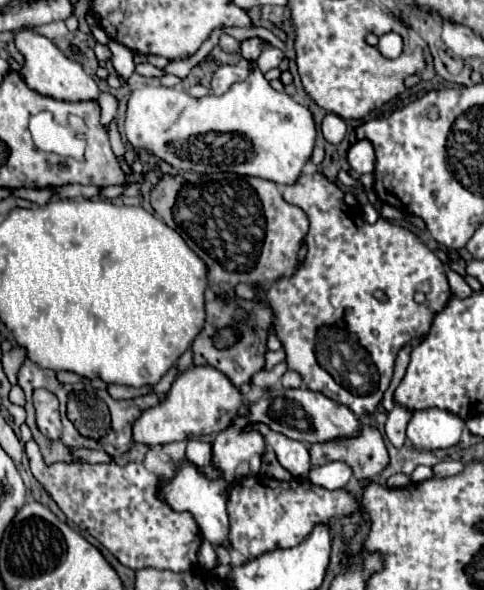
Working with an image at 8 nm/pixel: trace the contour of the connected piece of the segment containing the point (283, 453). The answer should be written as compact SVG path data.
M255 425L255 429L263 433L267 445L275 449L277 461L279 461L293 477L303 477L303 479L307 479L311 465L309 465L309 451L307 451L305 443L295 441L295 439L289 439L289 437L285 437L283 433L275 433L275 431L267 429L265 425Z

